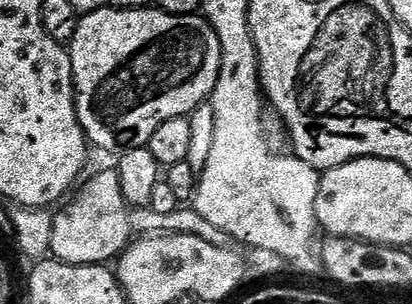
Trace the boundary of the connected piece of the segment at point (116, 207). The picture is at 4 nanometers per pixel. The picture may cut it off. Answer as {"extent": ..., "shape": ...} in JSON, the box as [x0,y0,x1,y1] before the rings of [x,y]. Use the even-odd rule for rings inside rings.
{"extent":[49,169,131,266],"shape":[[[116,169],[101,170],[87,178],[80,183],[76,193],[60,207],[62,210],[53,214],[49,249],[56,261],[80,266],[99,266],[112,263],[129,245],[131,210],[125,205]]]}

